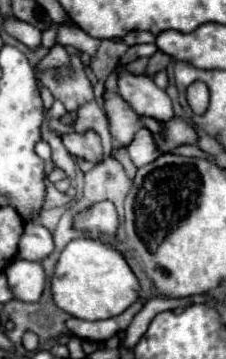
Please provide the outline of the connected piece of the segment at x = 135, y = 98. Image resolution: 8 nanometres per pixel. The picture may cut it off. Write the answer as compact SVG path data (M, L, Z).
M128 70L118 72L118 92L138 114L160 122L174 116L168 94L146 74L132 74Z

